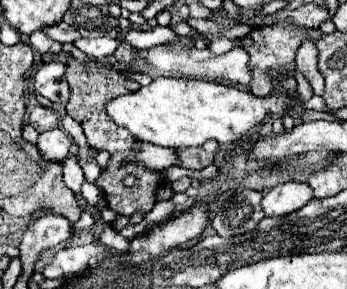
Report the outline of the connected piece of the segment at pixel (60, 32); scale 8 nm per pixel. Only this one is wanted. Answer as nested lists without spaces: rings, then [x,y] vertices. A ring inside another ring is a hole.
[[[65,21],[63,23],[55,23],[55,27],[43,27],[43,33],[49,35],[51,39],[59,41],[59,43],[67,43],[67,41],[77,41],[81,35],[71,29]]]

